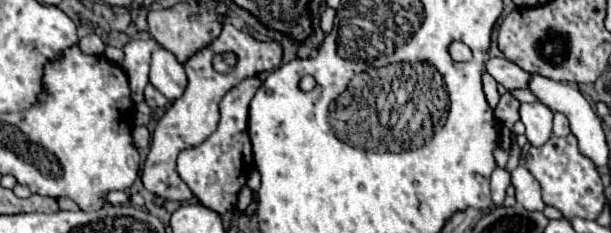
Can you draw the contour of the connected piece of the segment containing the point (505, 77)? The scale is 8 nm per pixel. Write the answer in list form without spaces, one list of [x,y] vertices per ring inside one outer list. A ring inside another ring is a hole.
[[[491,57],[485,63],[485,71],[505,89],[525,89],[525,79],[529,79],[527,71],[521,71],[521,67],[505,57]]]

